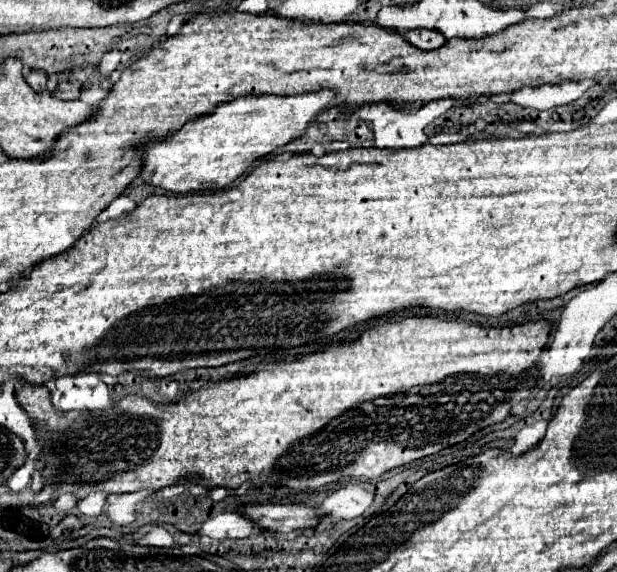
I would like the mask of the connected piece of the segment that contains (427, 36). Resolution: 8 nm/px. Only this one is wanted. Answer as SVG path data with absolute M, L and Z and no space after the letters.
M413 29L407 31L407 41L419 49L439 49L447 39L439 31L429 31L429 29Z

